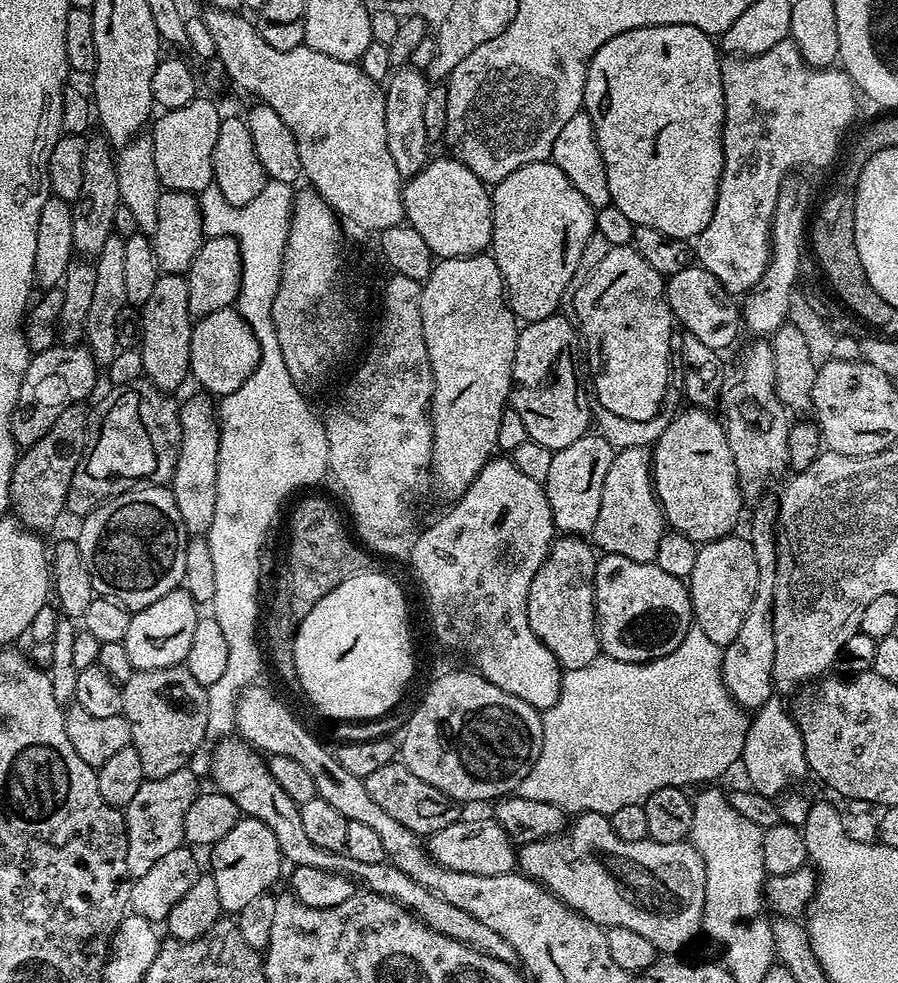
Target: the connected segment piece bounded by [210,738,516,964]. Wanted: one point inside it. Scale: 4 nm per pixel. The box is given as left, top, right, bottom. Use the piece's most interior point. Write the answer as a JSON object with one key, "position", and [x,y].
{"position":[240,771]}

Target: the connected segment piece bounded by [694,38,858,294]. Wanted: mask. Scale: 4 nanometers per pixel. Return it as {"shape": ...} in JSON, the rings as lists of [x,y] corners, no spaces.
{"shape":[[[791,38],[757,56],[725,55],[720,62],[720,73],[724,95],[724,165],[714,214],[706,230],[694,240],[694,260],[699,267],[710,270],[729,294],[747,294],[760,281],[768,265],[772,215],[782,182],[803,164],[808,168],[824,168],[835,158],[840,139],[856,116],[858,89],[839,67],[823,70],[809,67]]]}

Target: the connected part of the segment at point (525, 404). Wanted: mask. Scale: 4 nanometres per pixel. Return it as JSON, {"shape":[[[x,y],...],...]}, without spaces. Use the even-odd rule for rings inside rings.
{"shape":[[[557,314],[533,324],[525,323],[516,338],[512,363],[515,387],[510,407],[526,422],[528,439],[542,442],[552,453],[590,432],[590,396],[580,389],[580,372],[576,369],[576,355],[581,355],[582,344],[573,321],[569,317],[568,320]]]}

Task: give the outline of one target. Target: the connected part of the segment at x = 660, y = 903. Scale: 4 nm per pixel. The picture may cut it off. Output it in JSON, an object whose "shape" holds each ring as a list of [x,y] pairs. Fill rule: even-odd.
{"shape":[[[581,812],[559,836],[548,836],[523,845],[518,852],[518,868],[523,875],[539,880],[542,887],[553,892],[566,906],[580,912],[590,922],[607,930],[626,926],[654,942],[657,953],[680,954],[684,947],[702,932],[706,902],[706,866],[691,843],[659,844],[646,839],[642,842],[622,842],[614,834],[612,821],[597,812]]]}

